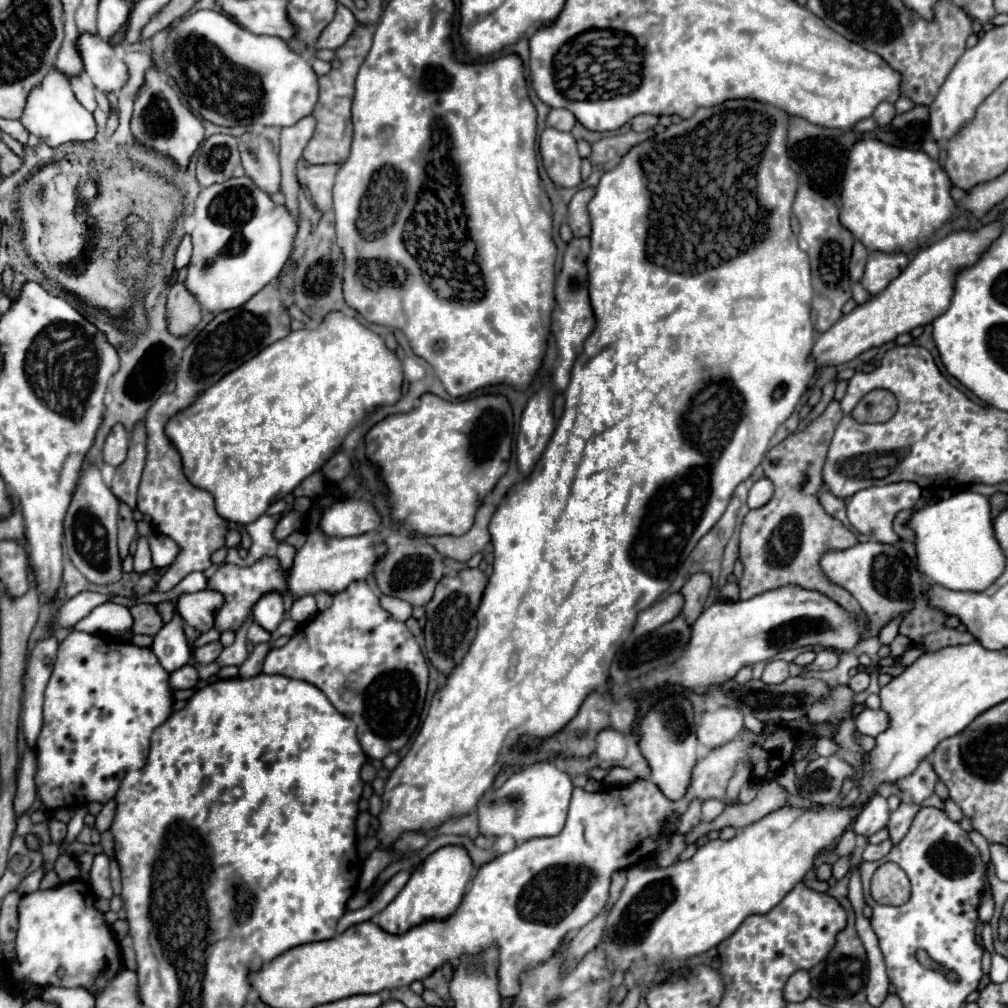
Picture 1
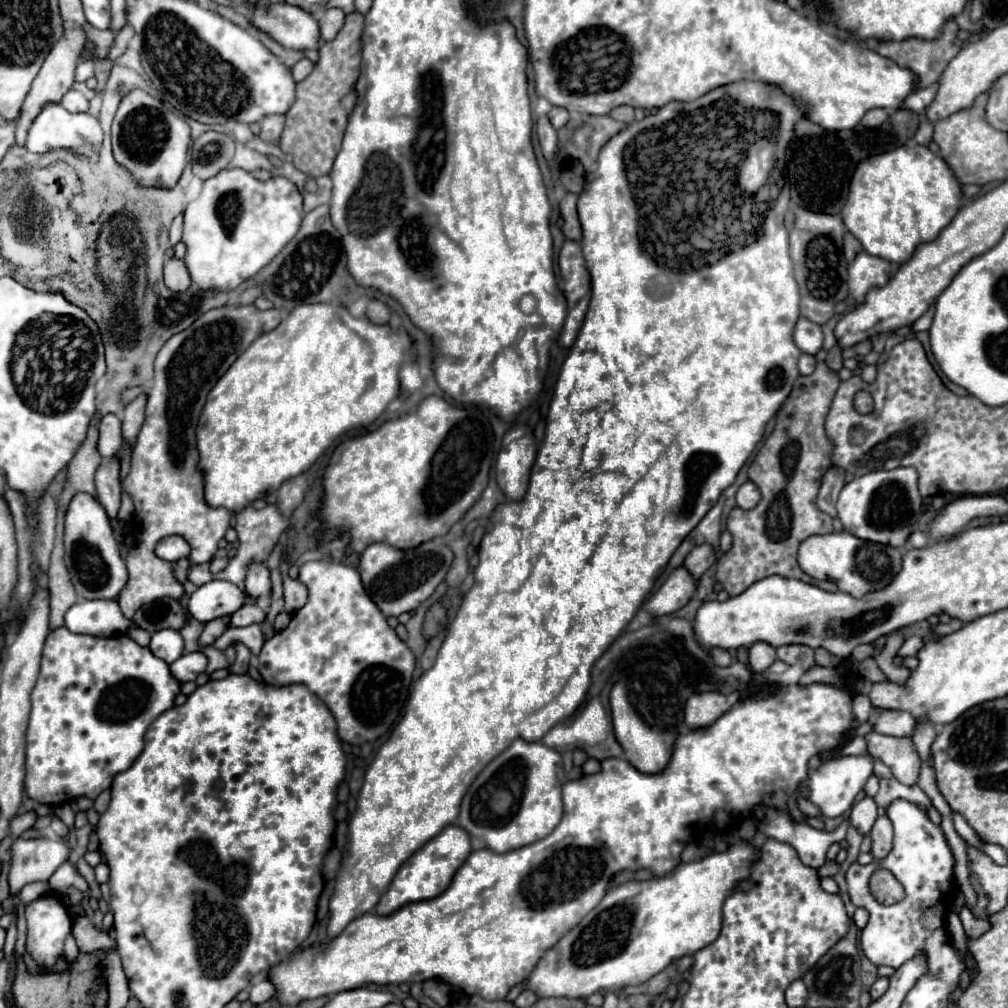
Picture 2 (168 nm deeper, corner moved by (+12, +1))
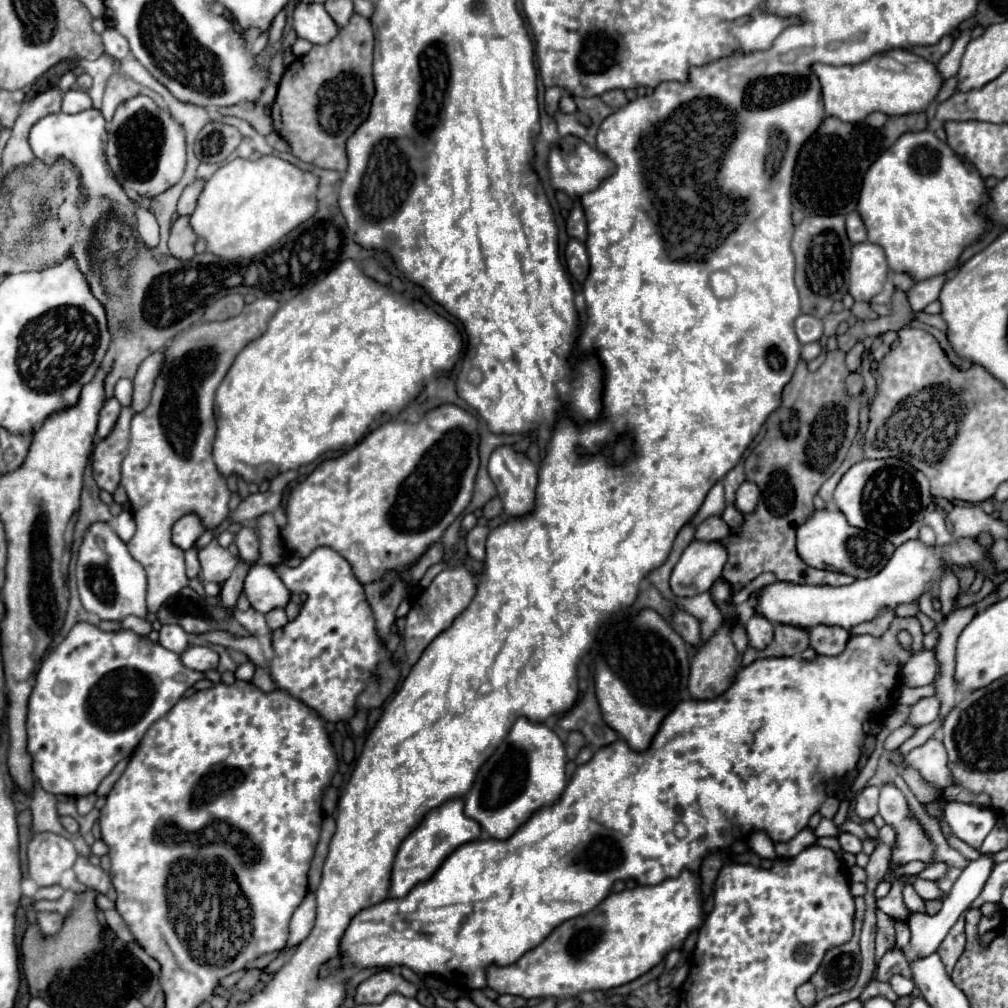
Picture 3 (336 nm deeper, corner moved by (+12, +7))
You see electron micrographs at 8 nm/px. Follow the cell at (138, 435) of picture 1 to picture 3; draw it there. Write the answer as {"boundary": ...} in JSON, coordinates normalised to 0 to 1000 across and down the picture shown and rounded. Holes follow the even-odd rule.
{"boundary":[[[157,347],[151,353],[147,353],[137,365],[137,371],[133,375],[133,395],[131,395],[133,409],[139,409],[147,403],[149,389],[153,385],[153,377],[161,367],[161,361],[163,361],[163,347]]]}

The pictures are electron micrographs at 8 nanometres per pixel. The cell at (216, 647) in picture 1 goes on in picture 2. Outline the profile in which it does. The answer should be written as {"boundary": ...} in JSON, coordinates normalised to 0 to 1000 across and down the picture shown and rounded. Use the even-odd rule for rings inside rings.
{"boundary":[[[220,611],[220,613],[214,613],[214,615],[206,617],[206,619],[202,621],[202,627],[200,627],[198,635],[196,635],[196,641],[198,641],[198,643],[210,641],[212,635],[214,635],[224,623],[226,623],[226,611]]]}

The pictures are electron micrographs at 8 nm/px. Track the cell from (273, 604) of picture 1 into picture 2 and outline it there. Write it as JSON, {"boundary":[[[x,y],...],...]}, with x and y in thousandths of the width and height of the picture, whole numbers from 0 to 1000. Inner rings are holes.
{"boundary":[[[250,560],[244,571],[244,589],[252,597],[264,597],[268,591],[268,567],[262,560]]]}

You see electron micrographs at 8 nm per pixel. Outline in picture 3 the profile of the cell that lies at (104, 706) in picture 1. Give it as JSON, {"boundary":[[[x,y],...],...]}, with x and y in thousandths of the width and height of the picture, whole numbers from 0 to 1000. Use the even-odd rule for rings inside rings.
{"boundary":[[[77,617],[65,635],[46,649],[30,688],[26,720],[34,772],[52,788],[85,790],[95,786],[107,766],[139,738],[145,724],[200,673],[202,667],[185,663],[175,647],[165,645],[147,631],[139,631],[131,625],[101,627],[93,619]]]}

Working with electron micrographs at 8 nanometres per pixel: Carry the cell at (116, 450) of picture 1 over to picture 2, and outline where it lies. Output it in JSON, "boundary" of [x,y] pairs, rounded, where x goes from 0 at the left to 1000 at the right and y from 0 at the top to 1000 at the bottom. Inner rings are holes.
{"boundary":[[[105,411],[99,417],[99,437],[97,448],[103,456],[109,456],[121,444],[121,429],[119,429],[119,415],[115,411]]]}

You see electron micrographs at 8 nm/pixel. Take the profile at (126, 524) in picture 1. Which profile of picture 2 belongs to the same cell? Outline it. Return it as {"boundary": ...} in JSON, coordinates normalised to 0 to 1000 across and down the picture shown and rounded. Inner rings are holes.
{"boundary":[[[115,454],[105,456],[95,468],[95,494],[103,502],[107,514],[115,516],[119,504],[119,460]]]}

